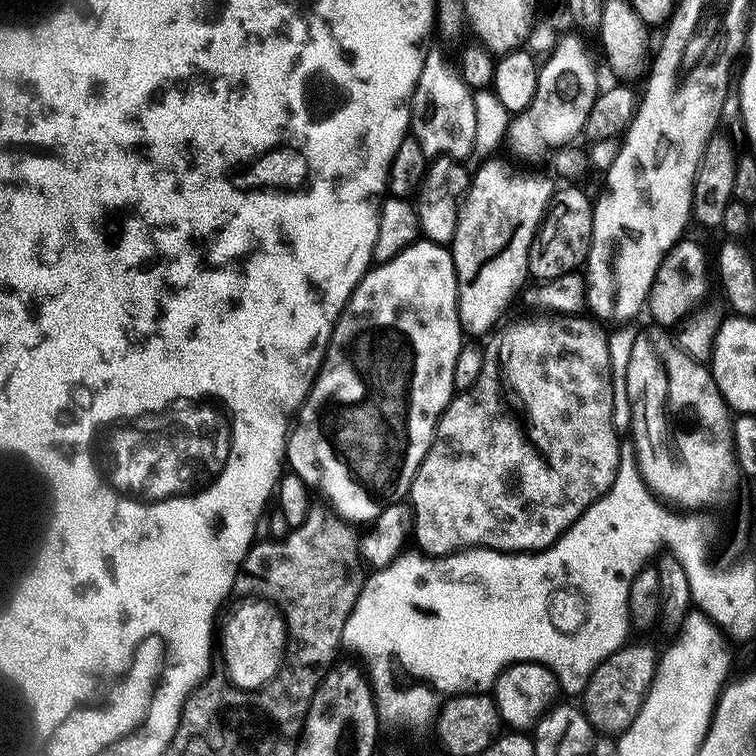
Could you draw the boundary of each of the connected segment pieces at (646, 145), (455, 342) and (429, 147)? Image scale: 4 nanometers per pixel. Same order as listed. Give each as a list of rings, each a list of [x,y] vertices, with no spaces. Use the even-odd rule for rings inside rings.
[[[654,84],[643,85],[644,97],[639,97],[638,103],[634,108],[634,115],[632,123],[628,125],[626,131],[623,133],[620,140],[620,149],[618,150],[618,158],[614,158],[614,162],[606,170],[608,176],[604,180],[604,193],[599,197],[598,195],[594,200],[594,207],[592,209],[592,217],[594,218],[594,226],[592,227],[592,245],[588,251],[588,259],[586,261],[586,283],[588,285],[588,298],[586,301],[587,307],[592,308],[591,315],[597,321],[605,322],[604,320],[628,320],[631,316],[636,316],[639,312],[645,311],[648,295],[650,294],[650,286],[654,282],[654,274],[658,274],[658,266],[662,262],[664,255],[678,243],[685,235],[684,227],[690,224],[692,220],[692,188],[696,184],[696,171],[700,165],[700,159],[704,153],[704,147],[710,137],[717,131],[716,123],[720,120],[720,115],[724,112],[724,103],[728,100],[730,94],[730,84],[714,84],[714,88],[708,88],[708,94],[700,92],[698,96],[692,96],[694,100],[698,98],[698,102],[692,104],[692,112],[688,112],[688,116],[692,114],[692,118],[682,118],[686,116],[684,112],[680,112],[678,106],[682,106],[680,98],[674,94],[674,106],[670,106],[670,90],[668,86],[654,86]]]
[[[421,238],[390,262],[369,268],[332,331],[324,364],[291,425],[287,467],[309,486],[321,484],[341,519],[356,526],[375,522],[386,506],[403,501],[409,493],[418,466],[436,437],[436,423],[452,401],[454,362],[465,342],[458,314],[456,267],[445,245]]]
[[[425,51],[422,74],[410,101],[410,132],[429,158],[451,156],[467,161],[474,146],[474,92],[464,85],[457,71],[446,64],[442,53]]]

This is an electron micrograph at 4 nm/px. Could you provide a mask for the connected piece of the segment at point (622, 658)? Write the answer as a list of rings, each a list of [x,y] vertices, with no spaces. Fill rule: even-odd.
[[[625,643],[607,660],[602,661],[599,668],[595,668],[592,677],[588,679],[587,686],[582,691],[582,711],[584,717],[591,722],[593,729],[600,734],[619,734],[624,732],[634,722],[634,718],[644,705],[644,698],[652,689],[652,680],[656,676],[658,652],[655,652],[648,644]]]

